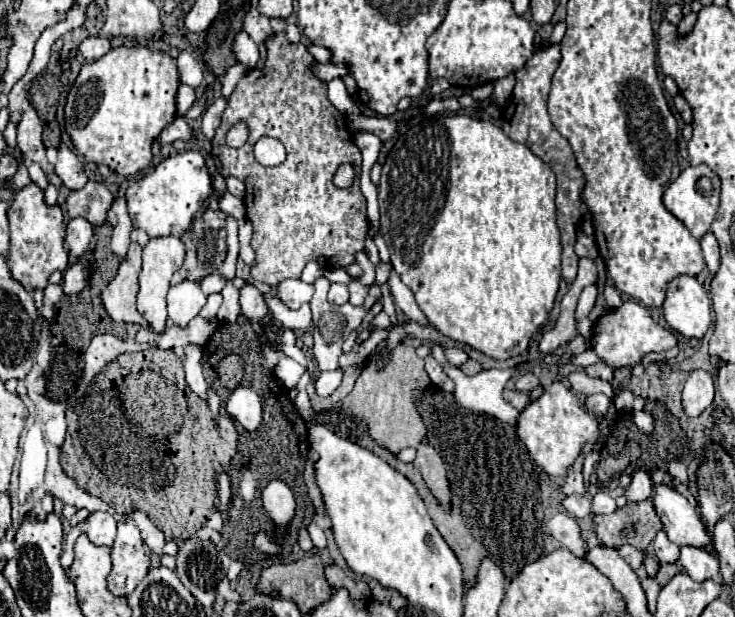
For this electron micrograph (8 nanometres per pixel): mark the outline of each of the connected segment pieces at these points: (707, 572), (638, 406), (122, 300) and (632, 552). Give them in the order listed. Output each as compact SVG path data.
M681 548L679 564L695 582L705 582L709 578L717 578L719 574L717 556L699 548Z
M635 396L633 400L633 420L635 420L635 426L643 432L643 434L653 434L653 416L649 412L643 410L645 406L645 400L641 396Z
M131 242L129 252L117 272L117 276L103 290L101 298L105 310L115 322L137 322L145 326L145 318L135 308L135 296L139 292L139 272L141 272L141 246Z
M623 546L621 550L621 556L627 560L627 564L635 570L635 568L639 568L641 566L641 562L643 562L643 558L647 556L647 550L639 550L639 548L635 548L635 546Z

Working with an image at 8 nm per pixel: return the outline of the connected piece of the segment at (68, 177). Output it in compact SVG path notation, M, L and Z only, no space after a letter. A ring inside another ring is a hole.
M63 146L61 150L59 150L59 158L57 158L57 162L55 162L55 172L57 172L57 176L63 180L63 184L69 188L69 190L79 190L79 188L83 188L85 184L87 184L87 174L85 174L85 166L83 166L83 162L79 160L79 156L71 150L71 148L67 148L67 146Z

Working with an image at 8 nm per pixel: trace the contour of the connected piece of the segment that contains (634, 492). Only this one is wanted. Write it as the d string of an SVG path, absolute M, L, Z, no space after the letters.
M639 470L633 476L633 480L625 492L625 498L633 500L633 502L641 502L641 500L647 500L651 496L651 492L653 492L653 484L649 480L649 474L645 470Z

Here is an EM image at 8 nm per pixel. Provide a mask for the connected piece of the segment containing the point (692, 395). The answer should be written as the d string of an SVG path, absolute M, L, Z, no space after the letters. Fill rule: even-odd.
M707 370L691 372L685 388L683 388L683 408L687 416L699 416L705 408L713 404L715 384L713 376Z

